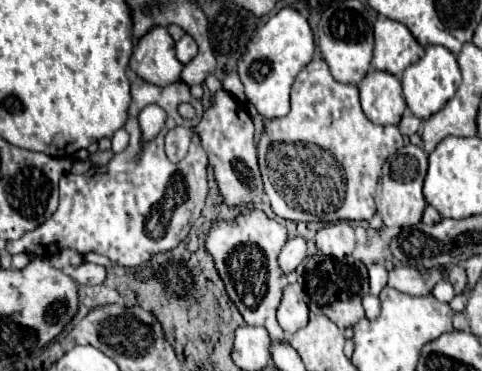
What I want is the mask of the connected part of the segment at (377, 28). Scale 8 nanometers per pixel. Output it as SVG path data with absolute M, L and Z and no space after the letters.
M380 16L374 24L374 58L372 66L376 70L400 76L406 66L422 58L424 48L416 42L410 30L390 18Z

